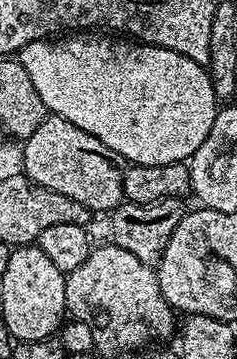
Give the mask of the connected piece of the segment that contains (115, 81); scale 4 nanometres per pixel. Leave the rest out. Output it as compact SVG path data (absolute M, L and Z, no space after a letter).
M61 35L56 39L32 41L21 49L19 60L23 71L27 71L50 114L75 123L75 127L83 127L87 135L95 135L122 162L134 165L188 162L199 143L207 139L207 131L211 131L211 123L217 118L219 102L208 68L167 47L146 45L117 35L89 36L93 35Z

